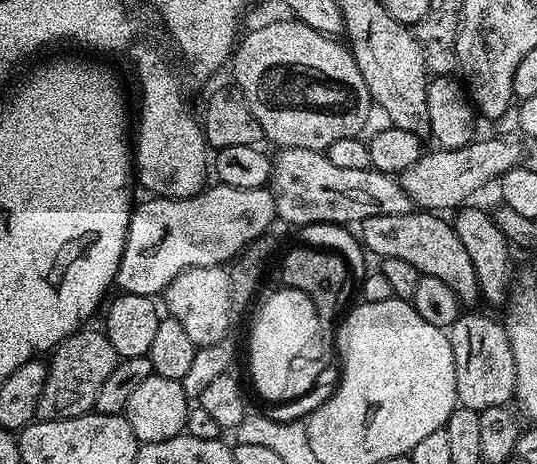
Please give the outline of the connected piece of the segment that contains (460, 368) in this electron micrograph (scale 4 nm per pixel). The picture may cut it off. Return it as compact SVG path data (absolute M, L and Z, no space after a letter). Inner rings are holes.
M467 310L459 315L449 329L455 371L455 398L462 407L481 413L486 408L501 408L512 403L515 394L515 363L506 327L500 321L498 324L491 316L471 311L475 310Z

